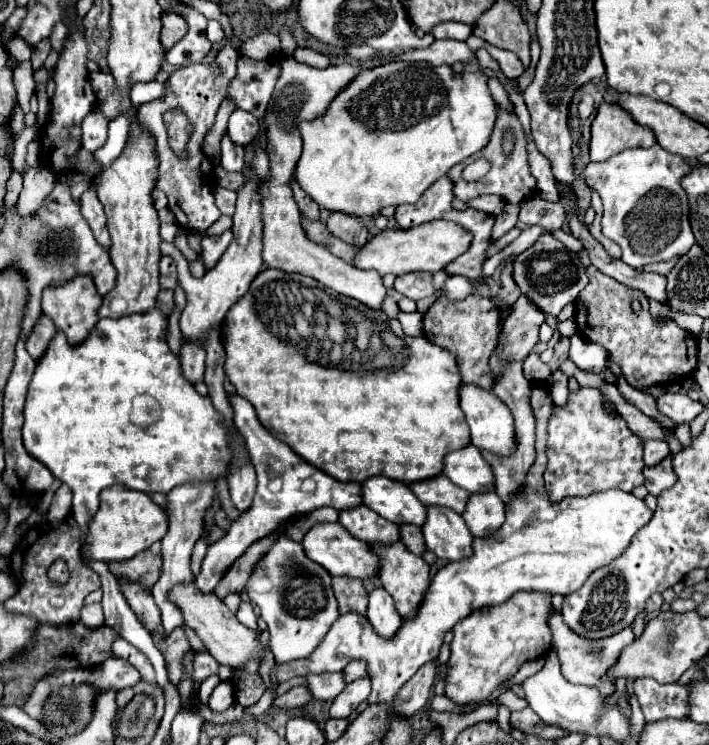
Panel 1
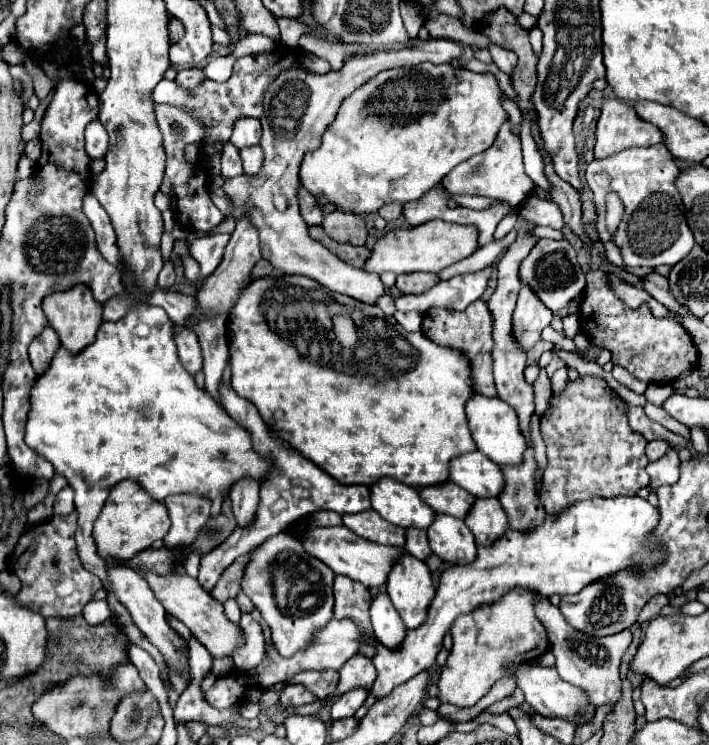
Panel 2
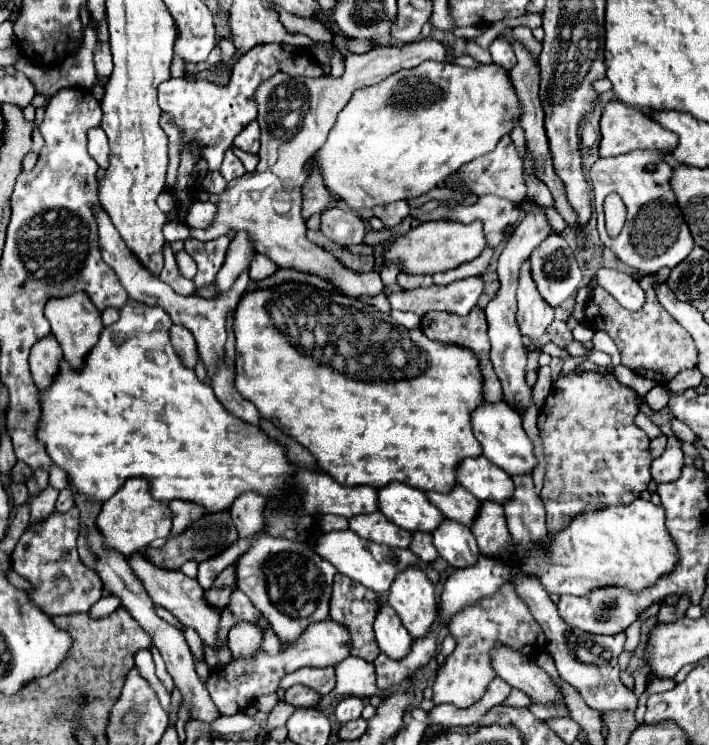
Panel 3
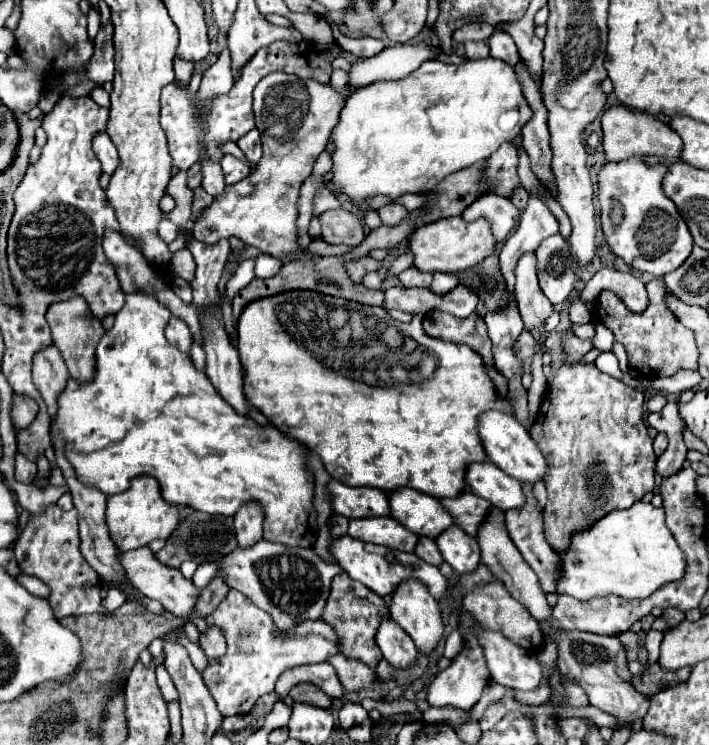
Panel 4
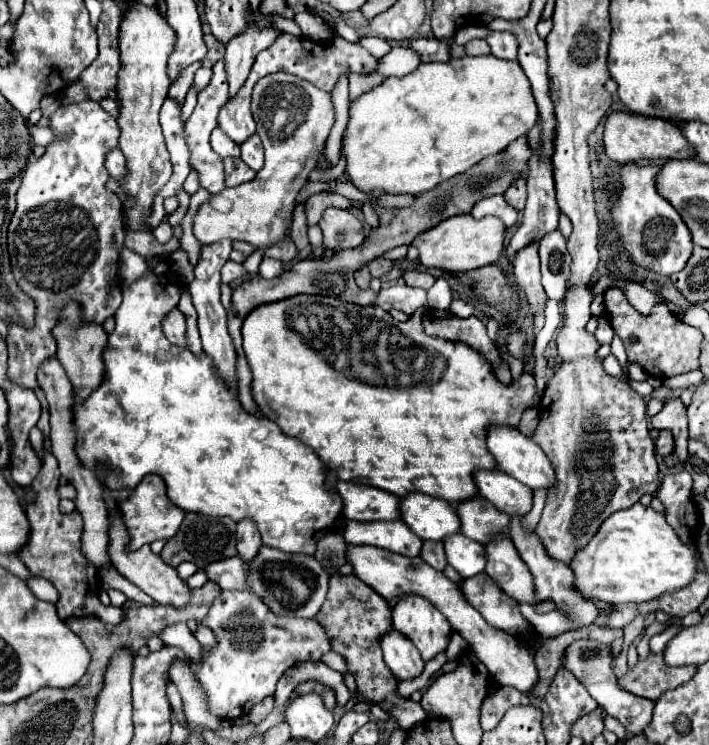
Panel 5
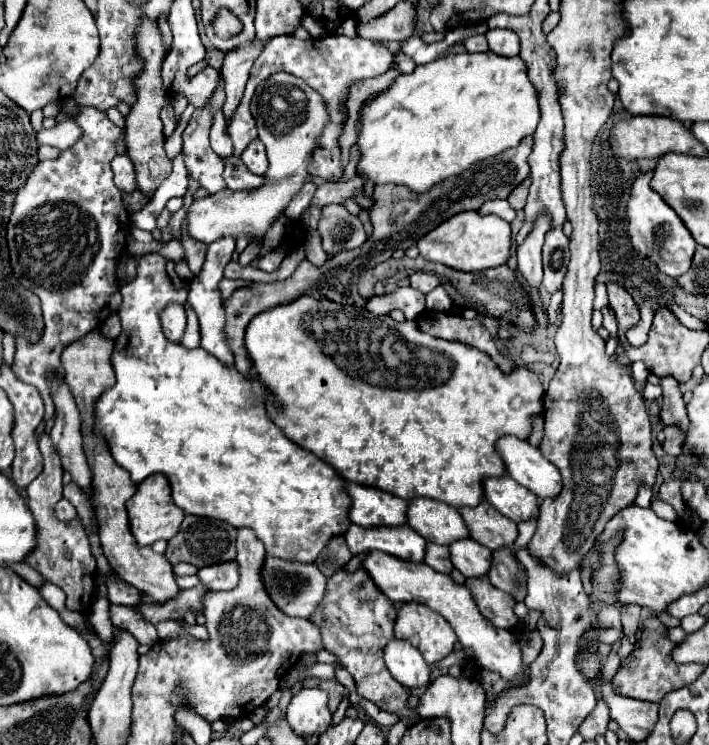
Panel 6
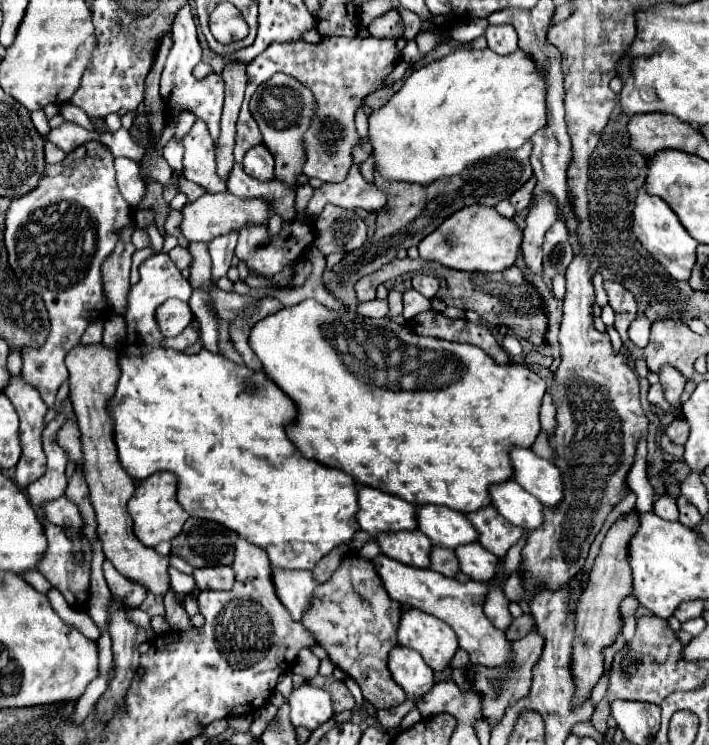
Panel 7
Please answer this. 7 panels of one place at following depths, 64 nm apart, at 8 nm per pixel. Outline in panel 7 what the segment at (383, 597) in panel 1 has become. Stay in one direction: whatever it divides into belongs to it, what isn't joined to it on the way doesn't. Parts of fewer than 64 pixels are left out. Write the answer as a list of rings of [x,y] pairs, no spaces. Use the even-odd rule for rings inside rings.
[[[394,646],[388,656],[392,678],[404,688],[408,696],[424,696],[434,684],[434,670],[424,664],[422,656],[406,646]]]

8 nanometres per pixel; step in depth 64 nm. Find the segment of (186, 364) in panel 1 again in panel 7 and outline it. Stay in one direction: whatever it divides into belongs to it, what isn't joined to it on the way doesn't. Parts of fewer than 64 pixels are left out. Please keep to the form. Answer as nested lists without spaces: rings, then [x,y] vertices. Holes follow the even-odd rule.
[[[176,298],[166,300],[158,310],[156,310],[156,320],[160,326],[160,332],[170,338],[182,334],[182,330],[194,320],[190,308],[186,302],[180,302]]]

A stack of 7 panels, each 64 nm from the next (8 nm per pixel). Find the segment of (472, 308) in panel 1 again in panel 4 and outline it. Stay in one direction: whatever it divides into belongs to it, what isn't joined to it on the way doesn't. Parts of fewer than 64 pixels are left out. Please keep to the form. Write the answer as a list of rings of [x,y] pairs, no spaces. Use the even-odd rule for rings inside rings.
[[[428,312],[424,316],[422,326],[424,326],[424,332],[432,338],[466,344],[474,352],[478,352],[486,364],[486,372],[488,372],[490,380],[494,382],[500,398],[506,396],[508,382],[504,378],[500,378],[500,374],[496,372],[496,368],[492,364],[492,352],[490,352],[492,344],[488,340],[486,324],[478,312],[472,312],[468,318],[456,318],[446,312]]]

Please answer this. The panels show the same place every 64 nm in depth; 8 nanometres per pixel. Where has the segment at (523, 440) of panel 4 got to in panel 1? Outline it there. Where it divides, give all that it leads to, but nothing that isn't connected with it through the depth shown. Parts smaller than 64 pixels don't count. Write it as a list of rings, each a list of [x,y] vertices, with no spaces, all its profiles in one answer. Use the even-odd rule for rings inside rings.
[[[460,384],[458,394],[460,394],[460,408],[466,414],[470,426],[472,444],[496,456],[508,456],[514,448],[514,432],[512,432],[512,414],[508,412],[506,404],[494,392],[484,390],[478,384]]]

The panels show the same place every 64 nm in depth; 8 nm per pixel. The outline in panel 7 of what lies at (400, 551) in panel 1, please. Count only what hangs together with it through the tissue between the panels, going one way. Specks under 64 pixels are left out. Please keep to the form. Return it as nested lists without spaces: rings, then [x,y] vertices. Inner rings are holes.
[[[418,608],[402,612],[398,642],[420,652],[424,662],[436,672],[444,670],[458,650],[458,638],[452,628],[444,620]]]

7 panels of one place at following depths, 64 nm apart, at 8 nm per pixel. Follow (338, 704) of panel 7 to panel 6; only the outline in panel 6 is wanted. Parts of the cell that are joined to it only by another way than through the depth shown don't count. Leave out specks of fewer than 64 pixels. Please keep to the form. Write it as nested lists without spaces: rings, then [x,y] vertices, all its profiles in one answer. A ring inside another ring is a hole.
[[[306,678],[302,682],[302,688],[320,688],[324,692],[328,692],[328,708],[330,712],[336,712],[336,706],[338,702],[342,700],[344,694],[348,694],[348,690],[336,682],[336,680],[316,680],[316,678]]]

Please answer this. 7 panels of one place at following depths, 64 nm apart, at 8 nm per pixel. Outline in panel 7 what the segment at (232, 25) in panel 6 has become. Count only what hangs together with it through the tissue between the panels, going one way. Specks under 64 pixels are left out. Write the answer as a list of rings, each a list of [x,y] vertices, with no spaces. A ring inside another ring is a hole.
[[[220,4],[210,14],[210,30],[218,42],[230,44],[248,34],[248,24],[232,4]]]

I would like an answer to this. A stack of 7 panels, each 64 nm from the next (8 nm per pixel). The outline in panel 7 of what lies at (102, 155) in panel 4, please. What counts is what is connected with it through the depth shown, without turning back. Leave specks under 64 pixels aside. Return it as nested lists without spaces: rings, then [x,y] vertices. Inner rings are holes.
[[[114,158],[114,168],[116,168],[116,182],[122,196],[128,200],[130,206],[136,206],[146,190],[144,180],[140,180],[138,164],[130,158]]]

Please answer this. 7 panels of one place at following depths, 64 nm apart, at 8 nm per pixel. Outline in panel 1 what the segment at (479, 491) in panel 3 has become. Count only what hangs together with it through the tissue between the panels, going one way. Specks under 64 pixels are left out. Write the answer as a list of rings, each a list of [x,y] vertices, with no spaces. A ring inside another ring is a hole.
[[[474,444],[450,452],[444,458],[442,474],[468,492],[484,492],[486,488],[494,488],[488,462],[480,456],[480,450]]]

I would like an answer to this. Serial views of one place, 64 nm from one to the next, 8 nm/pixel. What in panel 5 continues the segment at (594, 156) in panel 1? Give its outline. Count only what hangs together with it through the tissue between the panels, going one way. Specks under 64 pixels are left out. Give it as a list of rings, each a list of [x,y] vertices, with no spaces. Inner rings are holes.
[[[610,112],[604,124],[604,148],[606,156],[618,164],[642,158],[690,158],[692,148],[686,144],[686,138],[680,134],[680,128],[662,118],[650,118],[632,112]]]

